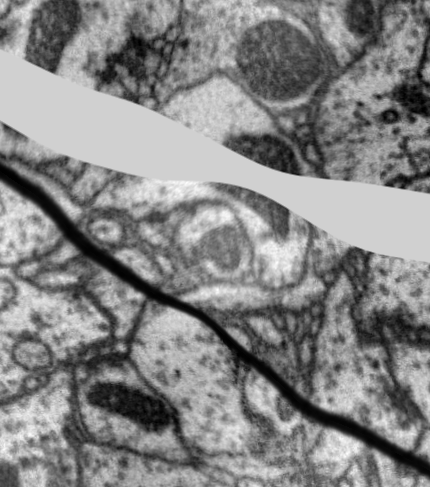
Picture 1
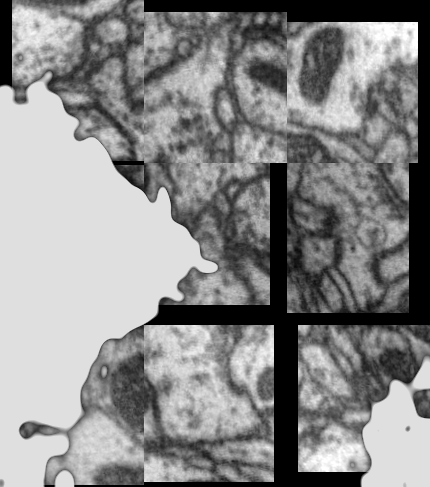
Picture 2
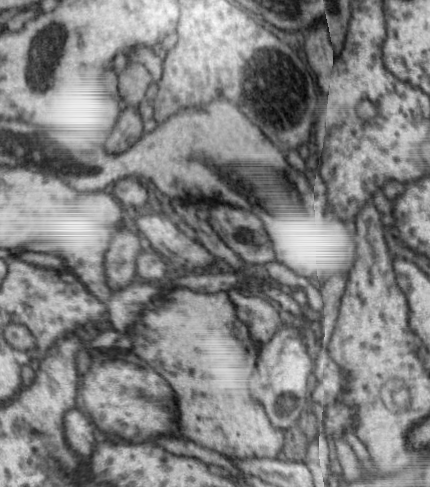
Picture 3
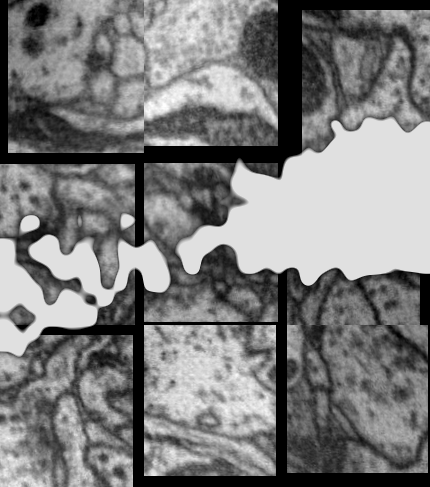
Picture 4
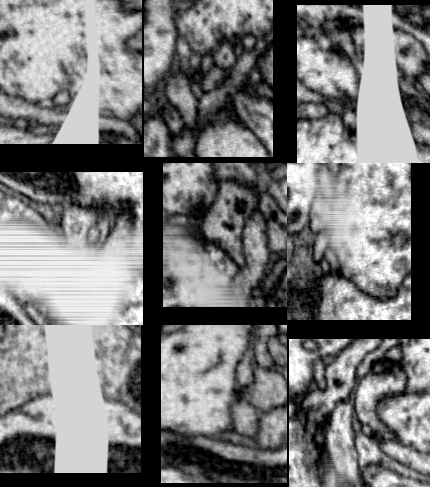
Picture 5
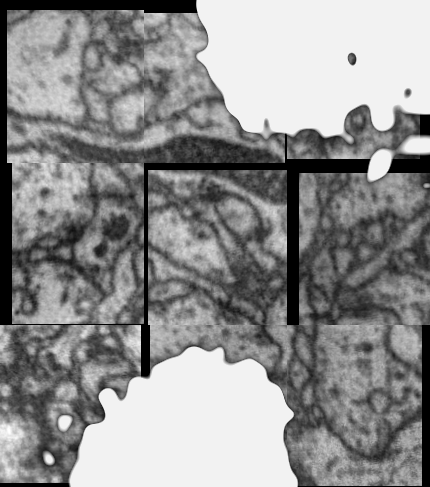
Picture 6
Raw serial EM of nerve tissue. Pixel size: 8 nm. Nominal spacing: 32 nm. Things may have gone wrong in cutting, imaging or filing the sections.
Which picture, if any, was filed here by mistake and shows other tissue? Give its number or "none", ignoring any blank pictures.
none

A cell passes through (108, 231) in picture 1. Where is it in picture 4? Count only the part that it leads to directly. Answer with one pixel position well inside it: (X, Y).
(117, 174)

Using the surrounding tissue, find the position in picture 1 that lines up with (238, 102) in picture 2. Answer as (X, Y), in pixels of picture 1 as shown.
(86, 424)

